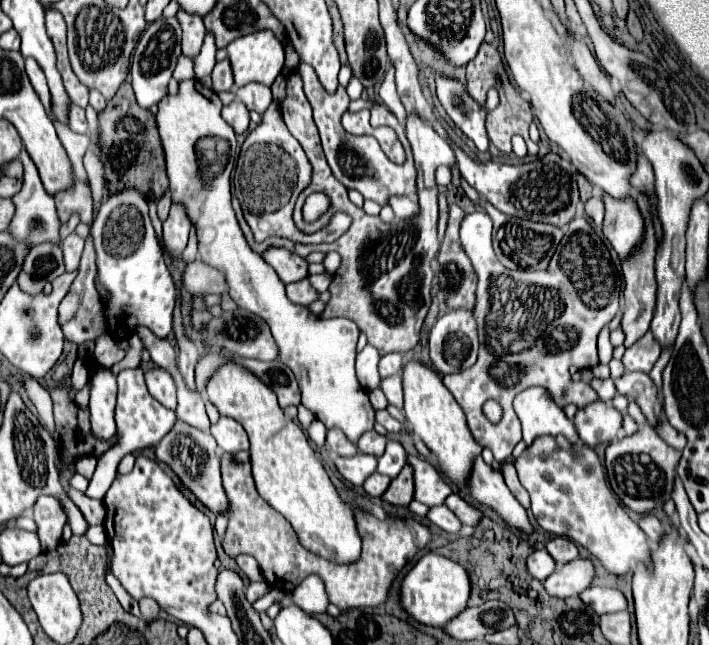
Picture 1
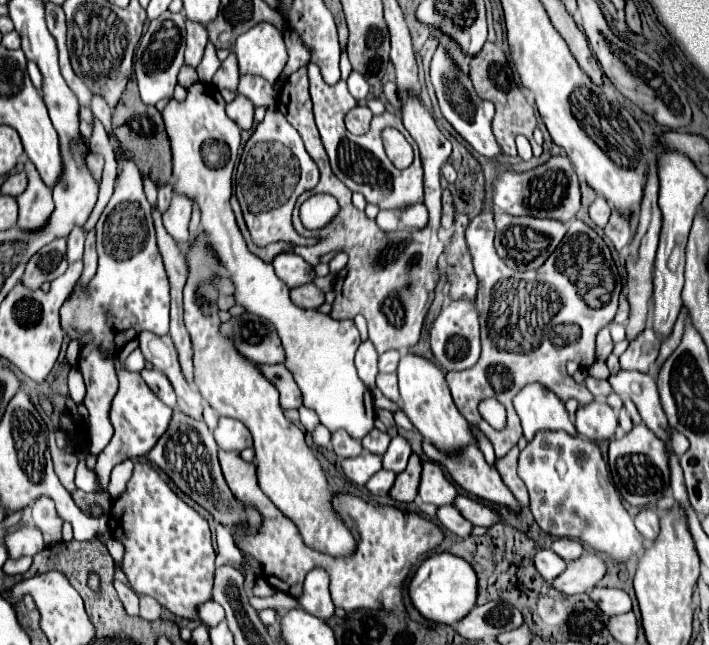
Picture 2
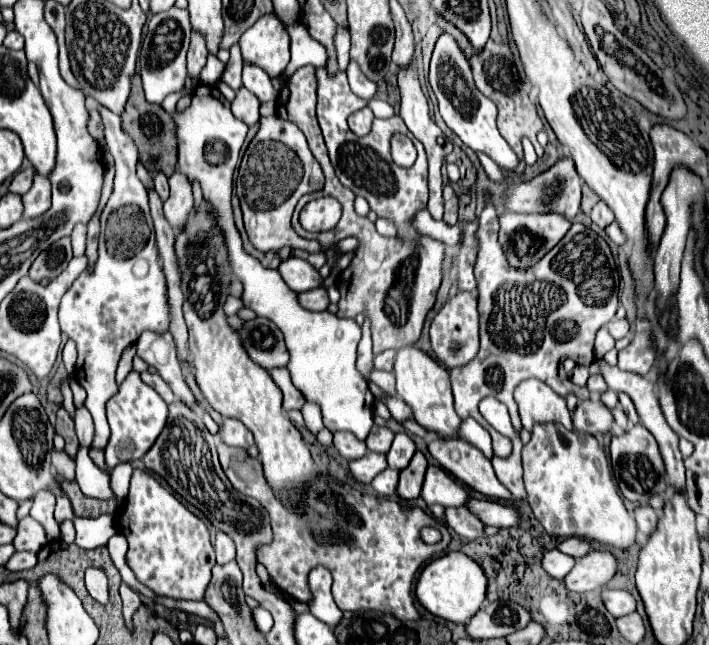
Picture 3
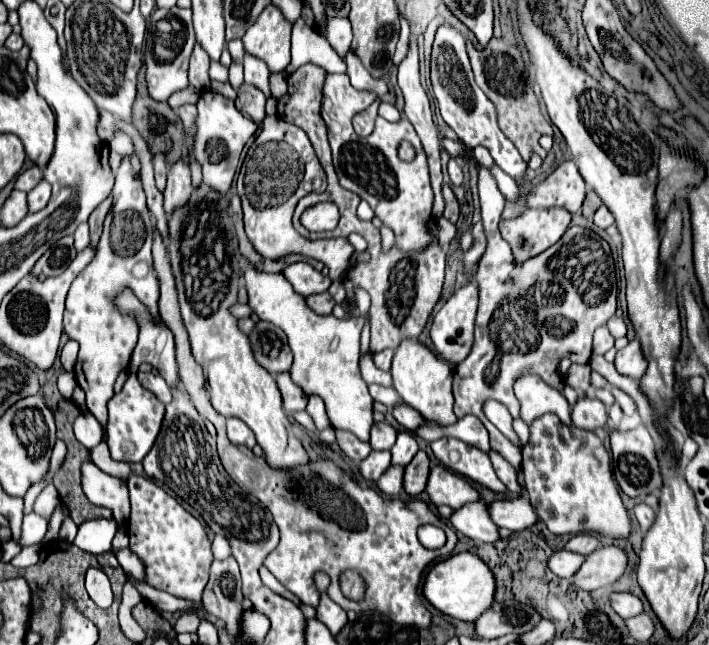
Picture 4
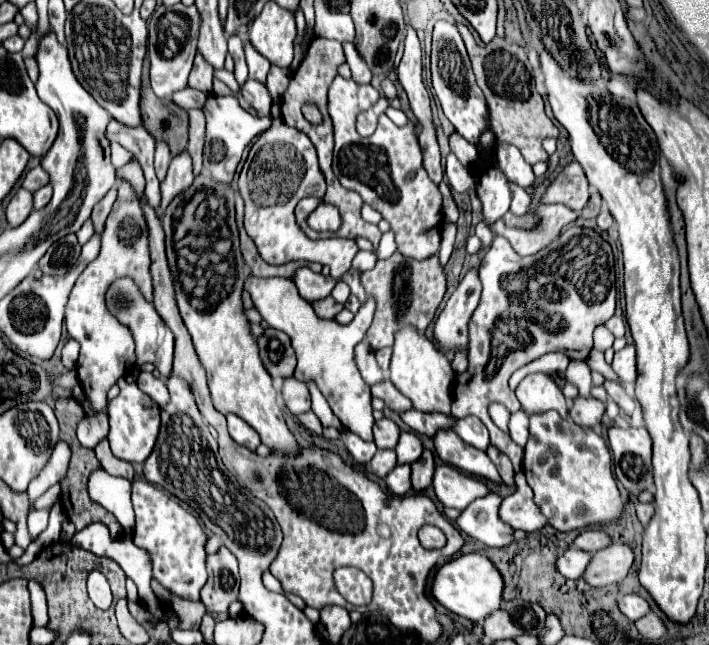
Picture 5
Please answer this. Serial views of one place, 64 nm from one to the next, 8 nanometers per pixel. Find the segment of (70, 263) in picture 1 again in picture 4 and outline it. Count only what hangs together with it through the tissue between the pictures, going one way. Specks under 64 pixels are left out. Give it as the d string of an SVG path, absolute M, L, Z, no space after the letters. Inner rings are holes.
M88 222L80 224L80 228L74 232L74 240L76 240L74 244L76 244L76 250L78 250L78 252L90 244L90 230L88 230Z

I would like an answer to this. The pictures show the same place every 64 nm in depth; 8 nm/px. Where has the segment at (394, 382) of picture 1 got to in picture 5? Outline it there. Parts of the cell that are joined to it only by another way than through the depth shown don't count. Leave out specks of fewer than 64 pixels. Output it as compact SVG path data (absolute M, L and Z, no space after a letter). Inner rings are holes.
M362 340L358 346L356 346L356 366L364 378L366 384L376 384L380 380L384 380L384 372L380 370L380 366L376 364L376 358L374 358L374 350L370 348L370 344L366 340Z

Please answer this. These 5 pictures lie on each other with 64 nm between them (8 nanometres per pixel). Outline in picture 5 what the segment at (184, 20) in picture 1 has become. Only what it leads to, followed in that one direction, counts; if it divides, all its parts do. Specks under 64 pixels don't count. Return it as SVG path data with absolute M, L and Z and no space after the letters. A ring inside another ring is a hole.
M198 54L188 78L188 86L204 94L212 94L212 80L214 80L214 68Z

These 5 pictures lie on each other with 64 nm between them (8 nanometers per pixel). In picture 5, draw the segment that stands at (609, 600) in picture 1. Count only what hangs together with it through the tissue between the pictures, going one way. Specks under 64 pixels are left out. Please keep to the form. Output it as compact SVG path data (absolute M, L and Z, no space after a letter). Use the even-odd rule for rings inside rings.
M628 594L628 596L622 596L620 602L618 602L620 610L630 618L630 620L638 620L640 616L646 616L650 612L650 604L640 598L638 594Z

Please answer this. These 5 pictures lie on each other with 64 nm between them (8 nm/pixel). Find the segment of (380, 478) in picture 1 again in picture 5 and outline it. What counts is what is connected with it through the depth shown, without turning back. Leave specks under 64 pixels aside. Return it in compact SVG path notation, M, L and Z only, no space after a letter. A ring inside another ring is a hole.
M398 464L384 480L390 488L390 492L398 494L398 496L404 496L404 494L410 494L412 492L412 478L410 478L412 470L410 470L410 464Z

